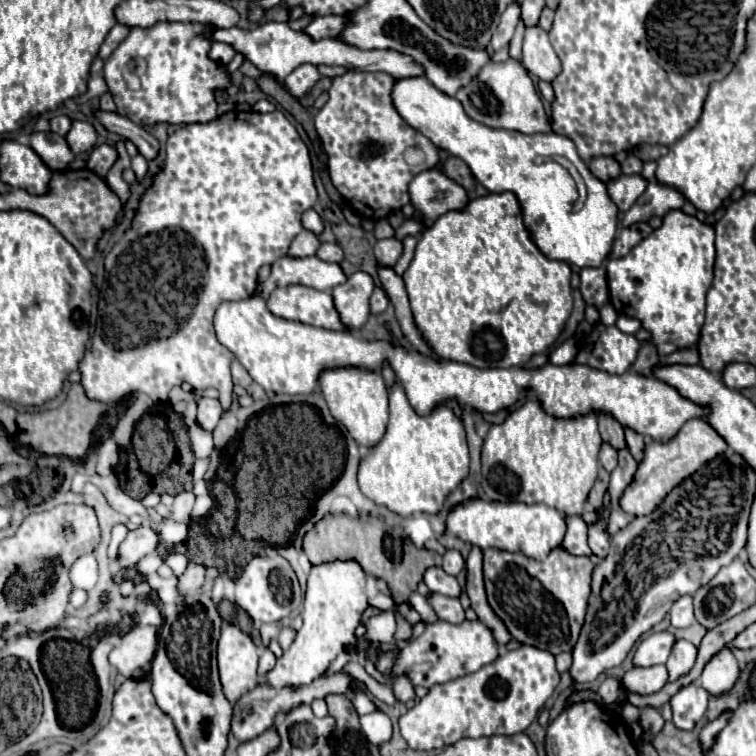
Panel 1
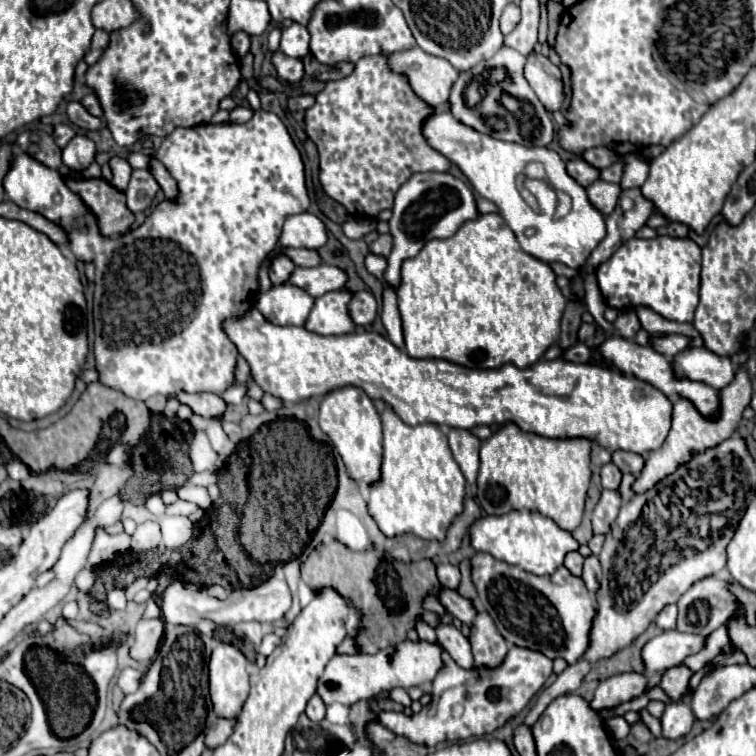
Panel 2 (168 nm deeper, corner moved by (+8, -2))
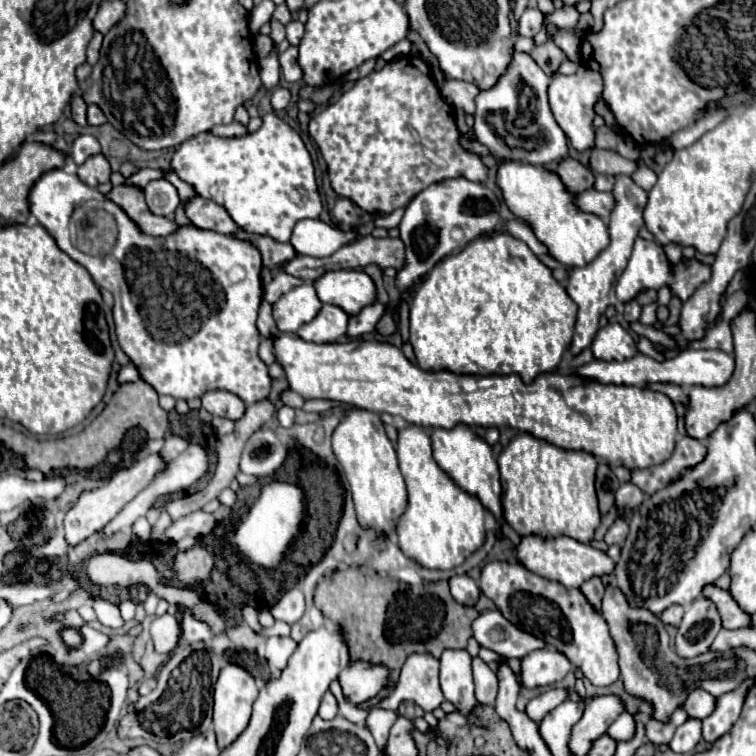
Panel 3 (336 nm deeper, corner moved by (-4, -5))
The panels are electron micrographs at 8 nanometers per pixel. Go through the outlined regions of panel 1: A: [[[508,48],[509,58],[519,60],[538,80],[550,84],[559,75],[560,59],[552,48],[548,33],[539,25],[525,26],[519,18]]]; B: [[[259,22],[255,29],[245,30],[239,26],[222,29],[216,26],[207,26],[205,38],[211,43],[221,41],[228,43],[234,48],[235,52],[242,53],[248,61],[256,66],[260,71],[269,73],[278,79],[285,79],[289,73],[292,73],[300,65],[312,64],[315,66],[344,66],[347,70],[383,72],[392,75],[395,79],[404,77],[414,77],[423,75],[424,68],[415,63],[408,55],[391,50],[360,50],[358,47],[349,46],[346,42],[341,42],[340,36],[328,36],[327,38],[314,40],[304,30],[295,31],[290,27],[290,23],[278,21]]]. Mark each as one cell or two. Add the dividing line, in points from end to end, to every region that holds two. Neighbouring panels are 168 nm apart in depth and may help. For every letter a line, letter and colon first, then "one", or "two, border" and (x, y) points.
A: two, border (525, 26), (522, 35), (520, 60)
B: one

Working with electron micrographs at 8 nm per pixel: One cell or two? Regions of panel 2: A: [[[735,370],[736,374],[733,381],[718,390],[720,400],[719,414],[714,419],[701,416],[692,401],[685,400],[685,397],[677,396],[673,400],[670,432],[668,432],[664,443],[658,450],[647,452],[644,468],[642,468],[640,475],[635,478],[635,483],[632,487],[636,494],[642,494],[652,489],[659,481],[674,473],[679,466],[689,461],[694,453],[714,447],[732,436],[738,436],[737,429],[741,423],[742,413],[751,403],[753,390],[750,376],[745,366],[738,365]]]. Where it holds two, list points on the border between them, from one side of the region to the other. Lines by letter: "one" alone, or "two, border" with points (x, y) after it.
A: one

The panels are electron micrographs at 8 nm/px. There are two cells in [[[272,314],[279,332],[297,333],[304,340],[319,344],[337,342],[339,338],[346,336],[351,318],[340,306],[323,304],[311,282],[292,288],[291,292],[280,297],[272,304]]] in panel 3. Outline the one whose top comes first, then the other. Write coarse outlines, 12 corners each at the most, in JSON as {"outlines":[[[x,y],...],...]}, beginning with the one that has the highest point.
{"outlines":[[[305,282],[272,304],[279,332],[297,333],[322,306]],[[323,304],[297,334],[319,344],[347,335],[350,318],[340,306]]]}

